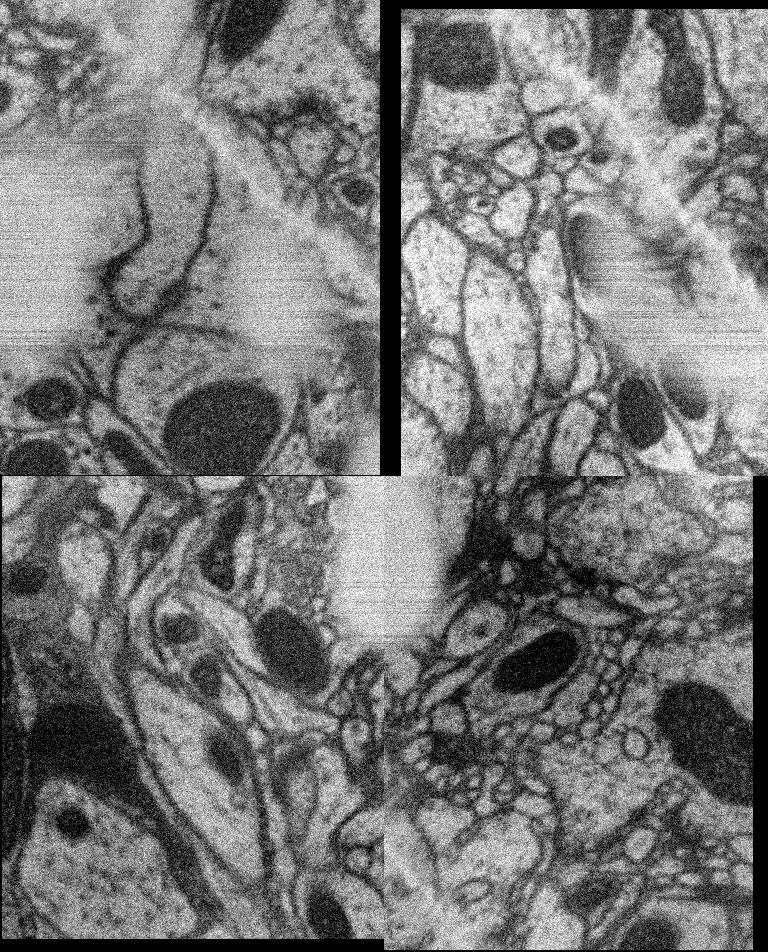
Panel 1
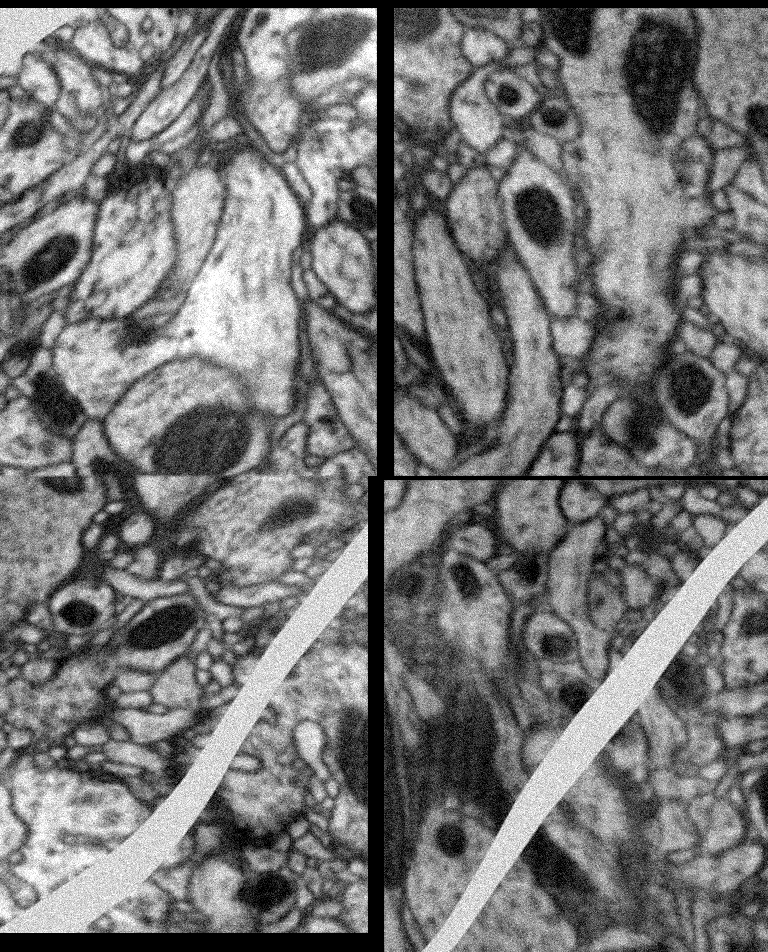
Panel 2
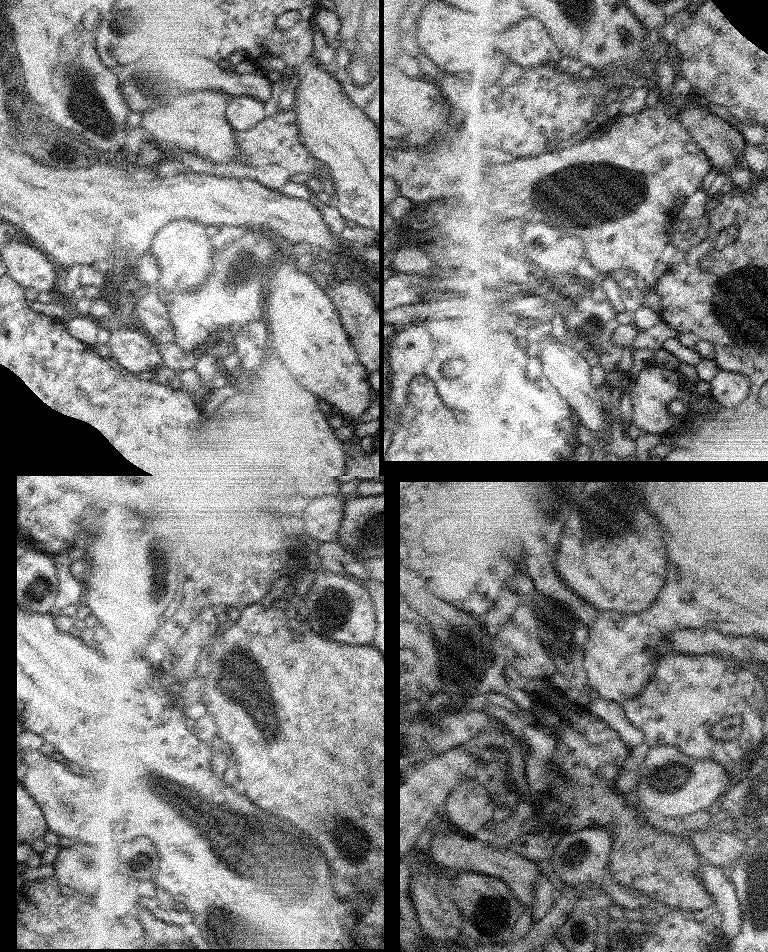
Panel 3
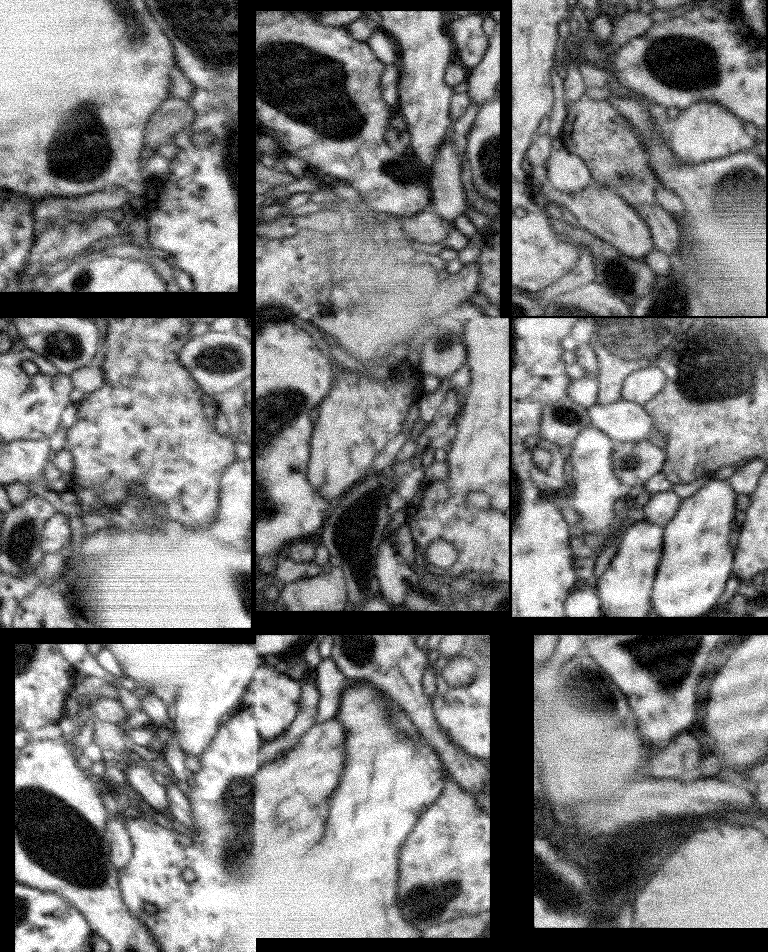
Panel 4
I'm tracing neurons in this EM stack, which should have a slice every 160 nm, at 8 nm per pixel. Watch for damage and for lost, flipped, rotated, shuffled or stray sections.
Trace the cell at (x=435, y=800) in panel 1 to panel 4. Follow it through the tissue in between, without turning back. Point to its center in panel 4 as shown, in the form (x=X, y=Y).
(x=250, y=808)

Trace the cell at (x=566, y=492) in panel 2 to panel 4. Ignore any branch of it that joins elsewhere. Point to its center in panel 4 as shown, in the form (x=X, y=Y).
(x=566, y=171)

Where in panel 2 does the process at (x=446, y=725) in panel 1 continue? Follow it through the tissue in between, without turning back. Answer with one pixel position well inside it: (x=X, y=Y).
(x=37, y=671)

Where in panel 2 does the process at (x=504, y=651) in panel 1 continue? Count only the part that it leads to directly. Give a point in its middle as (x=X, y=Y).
(x=162, y=630)

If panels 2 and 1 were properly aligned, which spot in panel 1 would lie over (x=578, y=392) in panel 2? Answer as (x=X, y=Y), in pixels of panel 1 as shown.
(x=593, y=366)

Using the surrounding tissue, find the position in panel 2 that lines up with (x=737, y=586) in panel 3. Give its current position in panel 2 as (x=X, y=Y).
(x=242, y=296)

